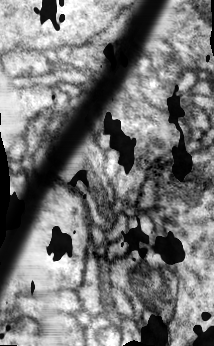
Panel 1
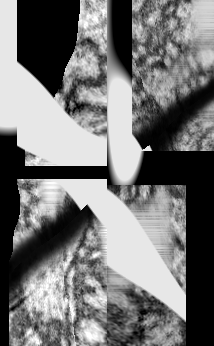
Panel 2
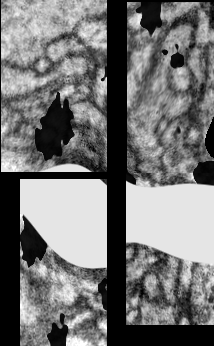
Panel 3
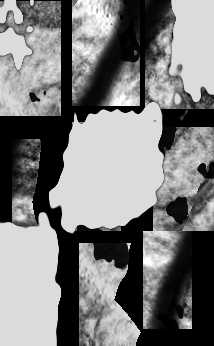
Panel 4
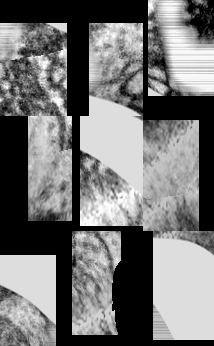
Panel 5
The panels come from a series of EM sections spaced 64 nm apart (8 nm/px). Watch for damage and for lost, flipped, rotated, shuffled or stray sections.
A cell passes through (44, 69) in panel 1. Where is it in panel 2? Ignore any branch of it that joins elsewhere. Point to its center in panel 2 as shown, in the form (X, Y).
(80, 64)

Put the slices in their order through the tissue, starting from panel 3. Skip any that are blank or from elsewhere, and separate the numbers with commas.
3, 4, 1, 2, 5

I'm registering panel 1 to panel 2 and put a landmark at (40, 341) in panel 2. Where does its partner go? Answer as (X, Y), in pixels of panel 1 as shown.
(34, 306)

